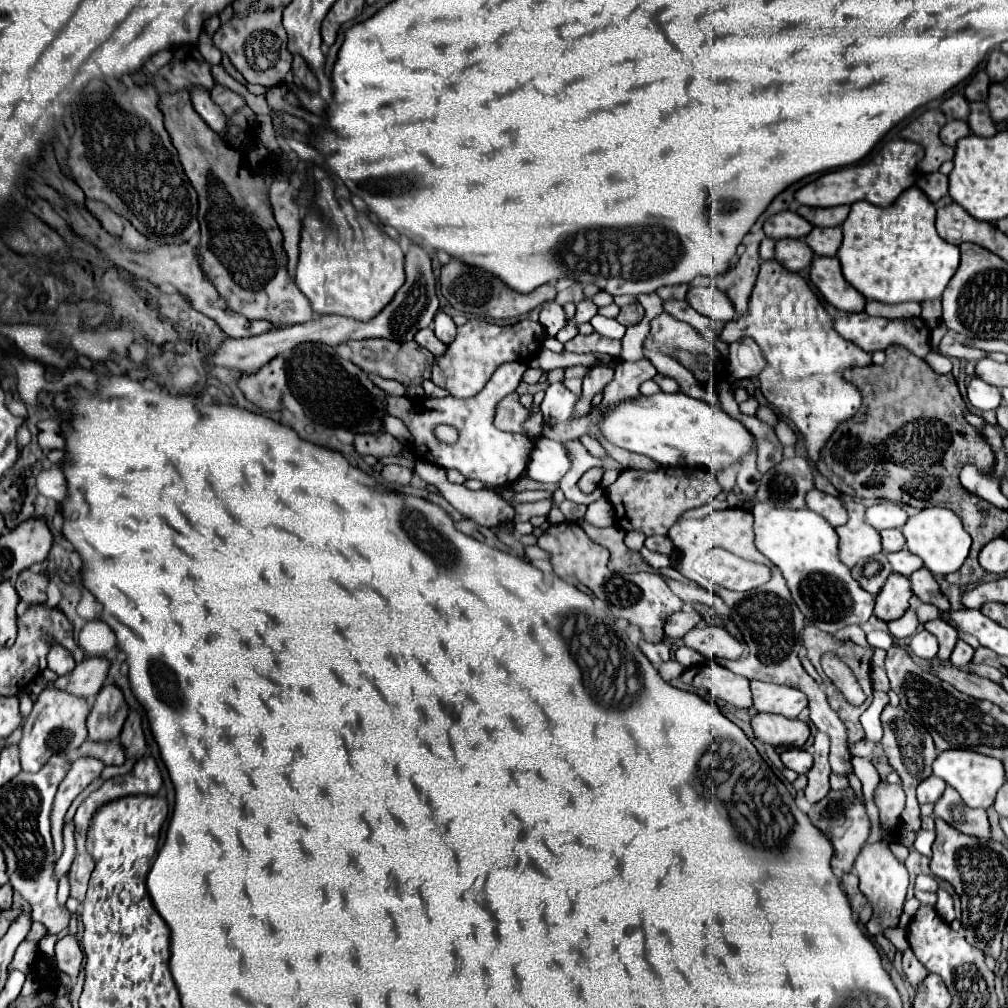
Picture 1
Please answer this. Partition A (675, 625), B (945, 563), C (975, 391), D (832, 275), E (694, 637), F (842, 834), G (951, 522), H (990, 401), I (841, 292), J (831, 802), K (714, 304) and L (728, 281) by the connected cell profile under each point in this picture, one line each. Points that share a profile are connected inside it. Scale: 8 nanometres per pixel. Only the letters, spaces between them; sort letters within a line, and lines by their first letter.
A
B G
C H
D I
E
F J
K
L

